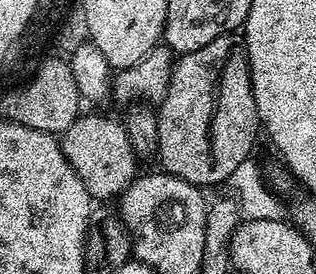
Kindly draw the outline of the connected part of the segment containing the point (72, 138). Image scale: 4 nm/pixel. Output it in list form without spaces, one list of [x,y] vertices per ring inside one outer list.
[[[81,113],[74,124],[70,124],[70,128],[64,131],[59,143],[66,160],[74,168],[74,172],[78,172],[93,200],[115,199],[138,177],[138,159],[123,121],[115,122],[114,119],[103,118],[100,114]]]

